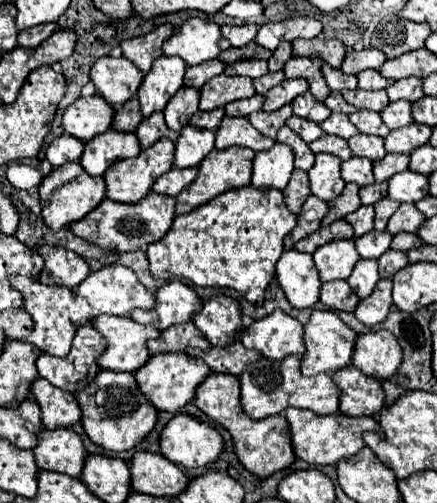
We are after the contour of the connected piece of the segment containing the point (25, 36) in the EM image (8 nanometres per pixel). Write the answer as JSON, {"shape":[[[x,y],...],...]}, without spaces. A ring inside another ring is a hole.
{"shape":[[[44,23],[44,25],[36,25],[32,29],[22,29],[18,33],[18,45],[20,47],[38,47],[44,39],[48,39],[52,33],[56,31],[56,23]]]}

